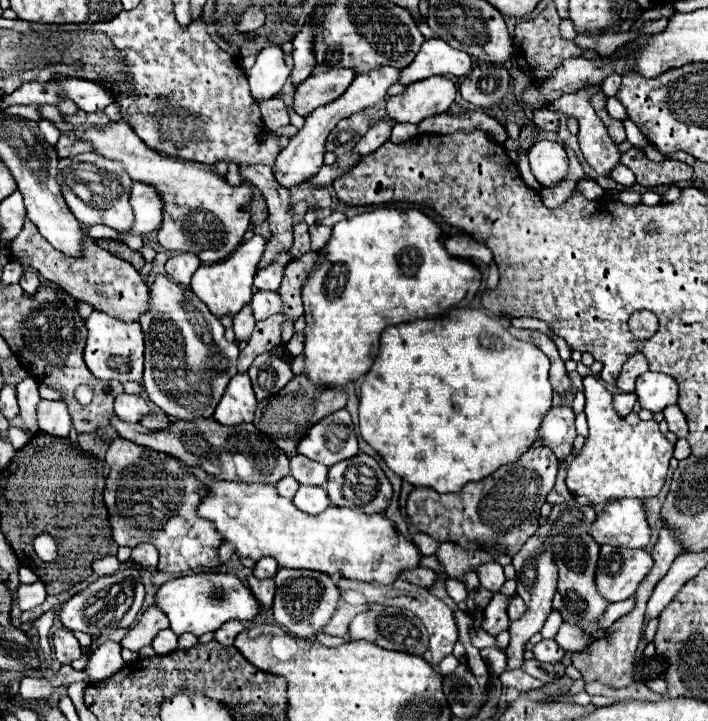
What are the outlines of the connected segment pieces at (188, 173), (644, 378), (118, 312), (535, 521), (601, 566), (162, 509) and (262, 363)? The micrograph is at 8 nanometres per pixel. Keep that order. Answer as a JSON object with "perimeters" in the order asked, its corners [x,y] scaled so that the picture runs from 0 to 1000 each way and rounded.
{"perimeters":[[[[157,169],[148,180],[131,178],[109,186],[126,194],[137,214],[174,225],[179,241],[191,252],[208,252],[222,261],[233,280],[230,313],[225,319],[227,341],[247,350],[273,350],[284,358],[284,363],[304,366],[318,361],[340,338],[343,325],[352,316],[349,286],[357,272],[355,255],[343,252],[338,258],[326,258],[298,230],[230,216],[213,208],[177,169]]],[[[911,516],[900,524],[897,546],[905,566],[934,571],[956,558],[956,530],[934,516]]],[[[35,305],[32,319],[16,336],[16,361],[30,363],[38,374],[52,374],[58,386],[83,394],[92,405],[97,405],[106,416],[129,422],[134,430],[148,433],[165,444],[194,447],[199,436],[210,430],[210,394],[202,383],[171,358],[160,355],[157,350],[145,350],[129,330],[120,333],[120,355],[117,358],[95,358],[92,352],[81,350],[69,336],[61,333],[52,313],[44,305]]],[[[773,619],[747,621],[730,641],[708,646],[694,660],[662,669],[645,685],[617,685],[612,677],[583,677],[575,691],[581,730],[620,752],[640,749],[660,763],[677,763],[674,752],[702,752],[722,771],[761,732],[761,705],[784,674],[790,638]]],[[[849,757],[843,777],[843,821],[860,835],[886,832],[897,824],[903,807],[922,785],[922,774],[911,763],[888,763]]],[[[162,607],[157,613],[148,641],[154,644],[148,699],[154,707],[160,749],[168,757],[191,760],[199,752],[216,755],[227,768],[227,793],[242,796],[312,785],[306,771],[312,741],[295,727],[295,721],[278,716],[278,699],[284,696],[284,688],[290,688],[292,674],[278,666],[258,641],[177,607]]],[[[374,488],[355,505],[352,524],[357,530],[363,555],[374,555],[391,546],[414,524],[414,516],[400,497],[388,494],[386,488]]]]}

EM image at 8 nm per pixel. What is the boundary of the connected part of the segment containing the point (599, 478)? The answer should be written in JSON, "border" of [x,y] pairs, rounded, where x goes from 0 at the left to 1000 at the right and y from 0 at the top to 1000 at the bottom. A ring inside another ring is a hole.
{"border":[[[826,521],[823,535],[826,535],[826,552],[829,552],[826,577],[829,577],[829,588],[832,588],[832,605],[829,605],[821,632],[815,632],[806,641],[806,646],[801,649],[801,675],[806,685],[831,689],[836,700],[853,699],[860,693],[871,693],[871,691],[928,688],[939,671],[945,638],[951,632],[951,619],[931,599],[931,588],[925,583],[917,583],[917,585],[903,585],[900,591],[891,591],[877,577],[869,574],[866,546],[840,521]]]}

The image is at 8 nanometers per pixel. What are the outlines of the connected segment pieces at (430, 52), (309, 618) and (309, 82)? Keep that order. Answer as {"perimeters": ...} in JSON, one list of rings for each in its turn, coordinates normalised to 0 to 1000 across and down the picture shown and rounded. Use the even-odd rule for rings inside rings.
{"perimeters":[[[[603,55],[589,72],[583,89],[566,97],[564,117],[583,117],[606,105],[657,105],[665,97],[665,78],[637,67],[629,55]]],[[[394,788],[386,799],[391,810],[388,832],[386,832],[386,852],[391,865],[397,865],[403,874],[422,885],[442,885],[456,874],[456,868],[465,863],[465,857],[473,849],[473,840],[479,835],[479,818],[468,799],[456,793],[442,791],[411,791],[411,788]]],[[[493,94],[439,103],[417,122],[414,153],[422,161],[436,161],[436,155],[442,155],[445,150],[476,139],[493,122],[499,108],[501,108],[501,100]]]]}

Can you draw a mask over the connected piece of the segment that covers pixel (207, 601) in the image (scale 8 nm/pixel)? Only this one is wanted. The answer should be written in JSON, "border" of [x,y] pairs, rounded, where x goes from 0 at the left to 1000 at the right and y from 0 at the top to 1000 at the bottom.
{"border":[[[306,791],[278,796],[273,793],[233,807],[222,821],[219,838],[236,852],[236,857],[242,860],[242,874],[250,882],[261,877],[284,882],[290,877],[304,877],[321,860],[352,863],[369,849],[369,838],[363,835],[363,829],[332,796]]]}

